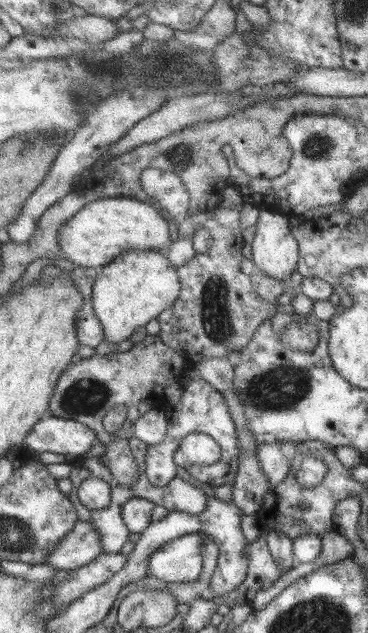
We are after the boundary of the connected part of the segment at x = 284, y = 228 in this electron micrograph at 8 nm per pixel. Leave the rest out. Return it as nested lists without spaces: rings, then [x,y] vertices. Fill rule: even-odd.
[[[259,209],[258,220],[255,225],[255,237],[252,244],[252,257],[256,270],[271,276],[281,283],[289,283],[291,274],[298,270],[299,249],[297,239],[293,236],[292,227],[288,225],[290,215],[281,210]]]

